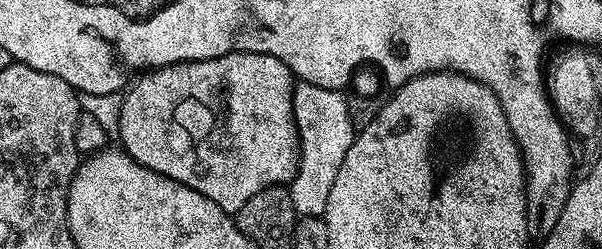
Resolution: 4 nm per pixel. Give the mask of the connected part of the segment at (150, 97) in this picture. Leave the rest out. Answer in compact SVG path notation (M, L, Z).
M238 51L206 61L166 65L138 76L124 94L120 144L129 158L143 168L194 189L211 199L226 215L235 215L251 195L293 180L299 160L297 125L293 122L294 84L289 68L266 53Z

